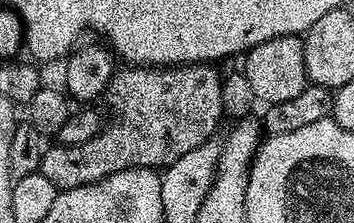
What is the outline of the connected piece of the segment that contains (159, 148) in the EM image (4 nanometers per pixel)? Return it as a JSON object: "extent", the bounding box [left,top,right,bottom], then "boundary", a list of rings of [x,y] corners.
{"extent":[39,63,224,192],"boundary":[[[189,63],[179,67],[149,67],[147,65],[124,65],[113,74],[111,81],[108,83],[108,90],[104,92],[103,102],[108,102],[107,114],[110,118],[101,127],[100,131],[90,141],[86,141],[82,145],[74,145],[73,147],[61,147],[59,145],[53,146],[54,149],[45,150],[42,161],[40,162],[39,174],[42,177],[47,177],[51,183],[56,187],[57,192],[69,191],[75,187],[81,187],[87,183],[94,181],[102,181],[110,173],[118,173],[122,169],[130,169],[131,167],[151,167],[153,169],[161,169],[160,167],[172,167],[176,165],[178,157],[183,155],[191,156],[192,150],[195,147],[200,147],[212,134],[216,131],[216,126],[220,123],[220,118],[224,115],[224,87],[220,84],[220,75],[215,70],[215,66],[207,63]]]}

